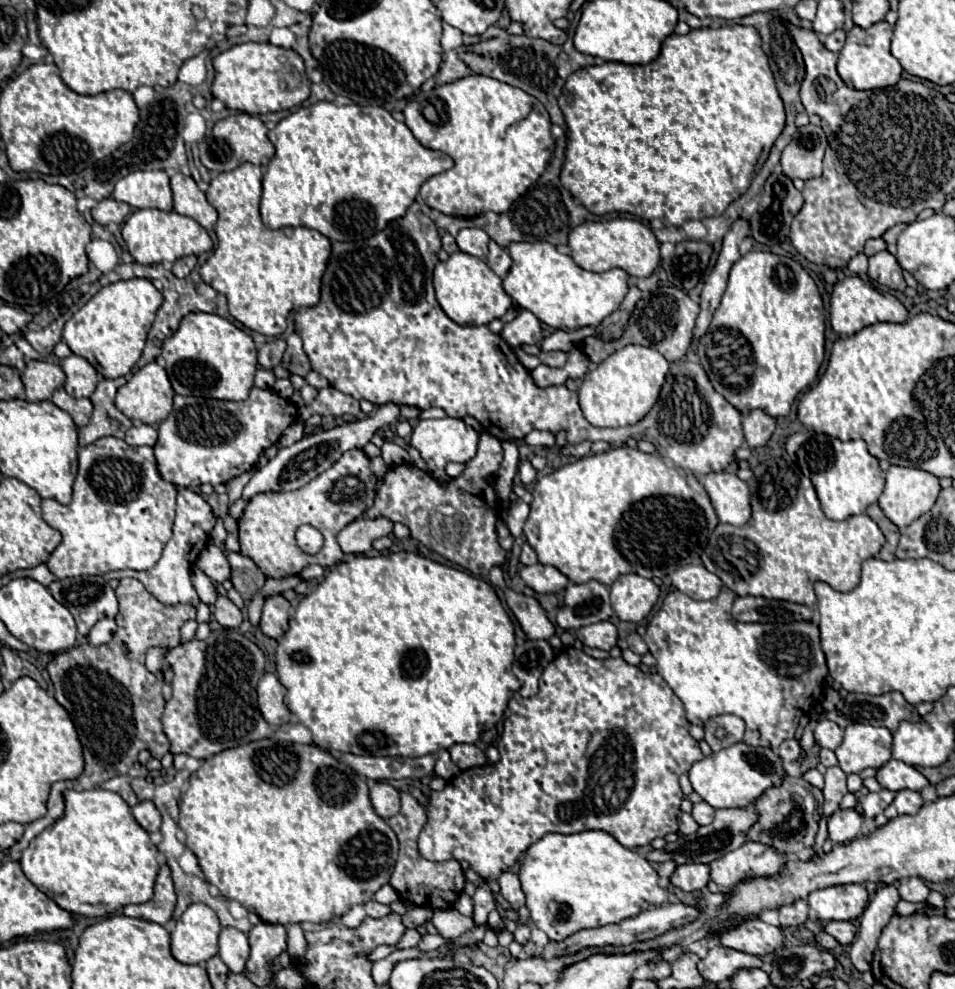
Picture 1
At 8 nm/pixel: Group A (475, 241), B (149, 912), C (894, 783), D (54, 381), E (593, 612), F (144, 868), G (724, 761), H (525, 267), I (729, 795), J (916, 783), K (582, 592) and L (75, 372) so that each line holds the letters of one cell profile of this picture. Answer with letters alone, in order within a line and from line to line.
A
B
C J
D
E K
F
G I
H
L

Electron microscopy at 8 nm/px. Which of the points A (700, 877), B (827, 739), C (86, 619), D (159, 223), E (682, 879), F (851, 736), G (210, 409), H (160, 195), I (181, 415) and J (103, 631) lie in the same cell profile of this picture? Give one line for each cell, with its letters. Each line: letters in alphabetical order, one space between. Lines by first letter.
A E
B
C
D
F
G I
H
J

